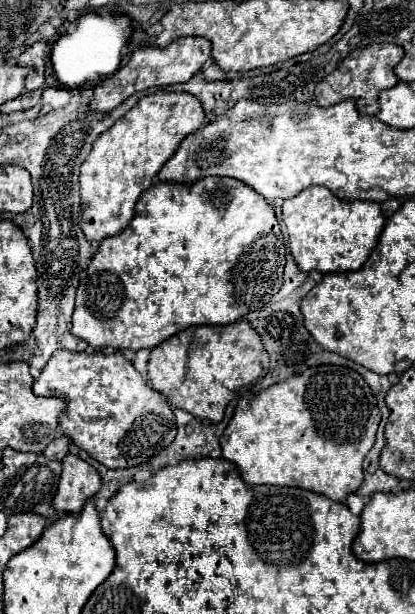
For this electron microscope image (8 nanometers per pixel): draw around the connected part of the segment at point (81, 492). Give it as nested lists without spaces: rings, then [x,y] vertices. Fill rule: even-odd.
[[[66,455],[52,505],[58,513],[78,513],[86,505],[86,499],[92,499],[98,493],[100,485],[100,475],[92,465],[76,455]]]

